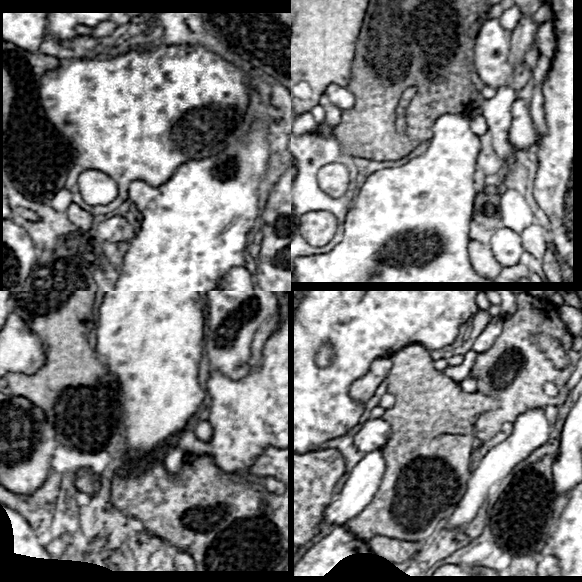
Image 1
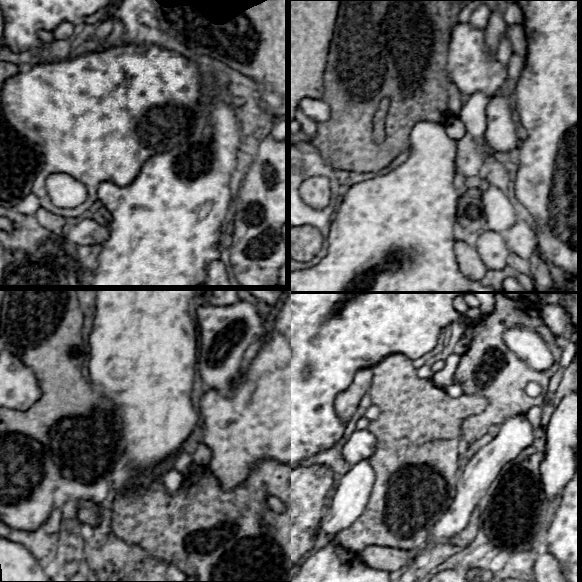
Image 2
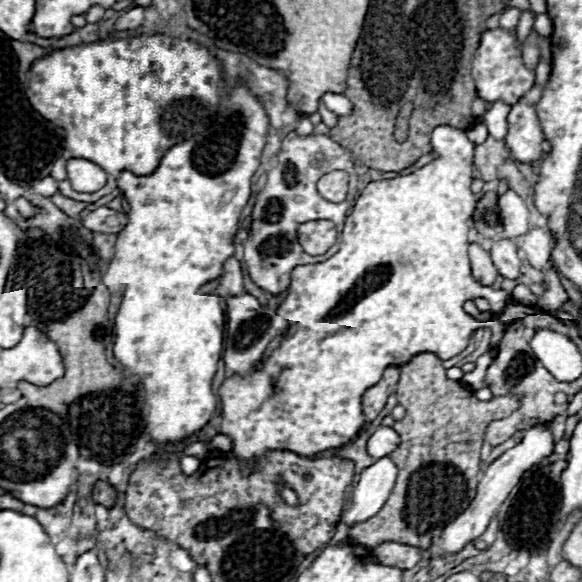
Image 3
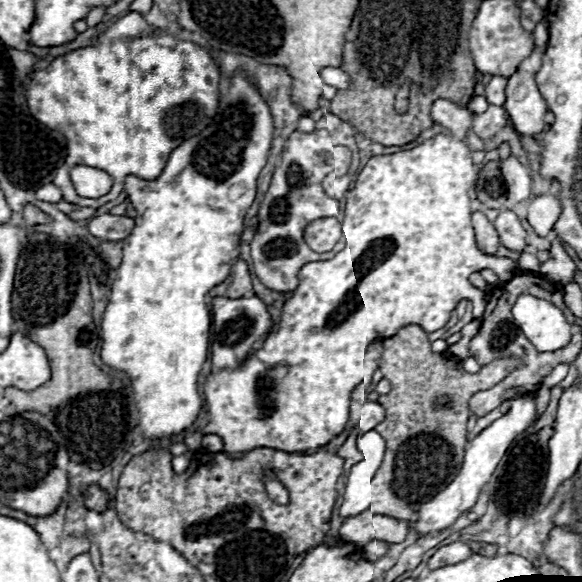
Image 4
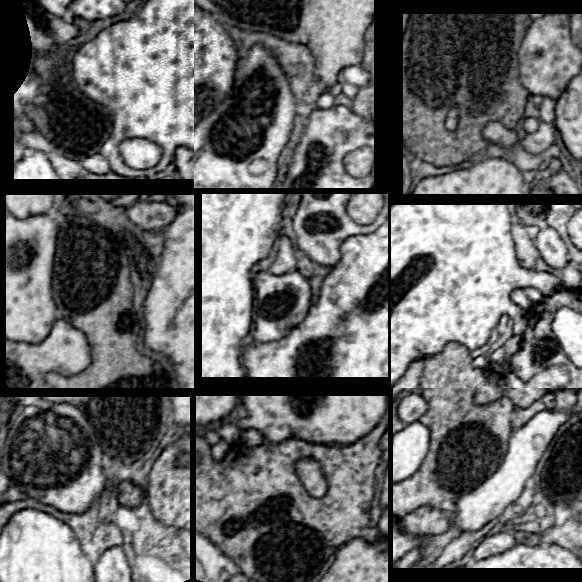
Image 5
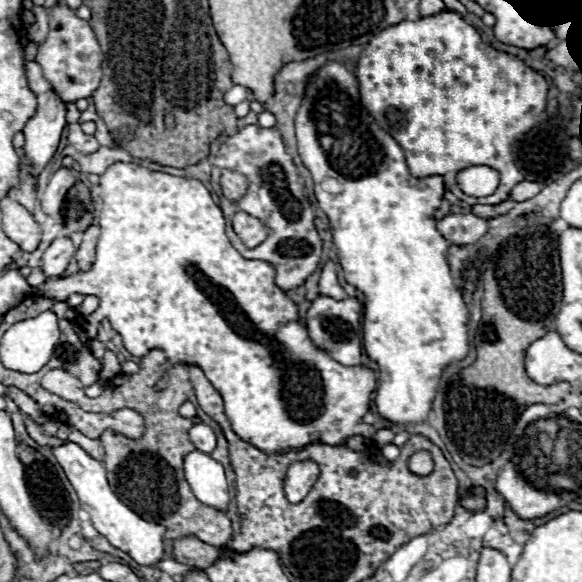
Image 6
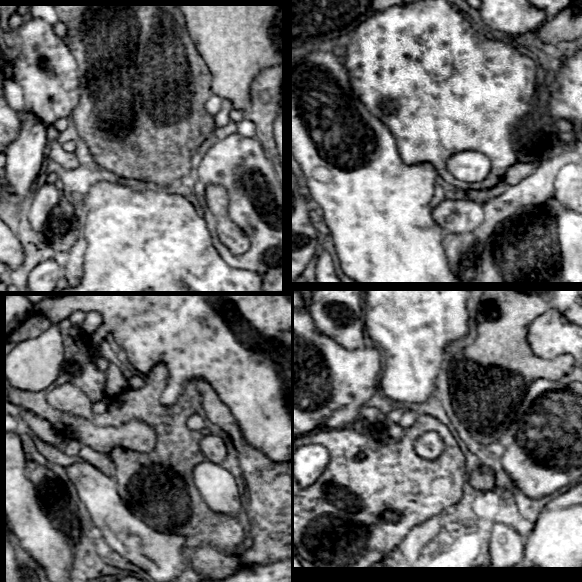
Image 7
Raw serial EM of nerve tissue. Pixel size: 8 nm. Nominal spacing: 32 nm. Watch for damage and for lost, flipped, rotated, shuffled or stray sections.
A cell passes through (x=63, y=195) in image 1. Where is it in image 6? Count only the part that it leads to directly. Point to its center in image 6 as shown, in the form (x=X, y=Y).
(x=520, y=192)

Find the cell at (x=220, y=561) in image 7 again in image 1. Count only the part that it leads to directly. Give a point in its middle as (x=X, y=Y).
(x=390, y=550)

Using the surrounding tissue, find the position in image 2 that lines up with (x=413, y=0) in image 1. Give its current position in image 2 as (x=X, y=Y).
(x=382, y=8)

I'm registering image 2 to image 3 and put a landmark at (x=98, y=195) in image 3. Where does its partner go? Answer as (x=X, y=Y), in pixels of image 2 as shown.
(x=81, y=209)

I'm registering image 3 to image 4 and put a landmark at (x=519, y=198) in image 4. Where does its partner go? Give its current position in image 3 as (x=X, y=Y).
(x=516, y=229)

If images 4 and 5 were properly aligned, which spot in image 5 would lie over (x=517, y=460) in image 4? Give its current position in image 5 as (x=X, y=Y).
(x=560, y=450)

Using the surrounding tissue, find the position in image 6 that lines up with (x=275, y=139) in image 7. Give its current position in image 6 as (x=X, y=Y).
(x=294, y=130)

